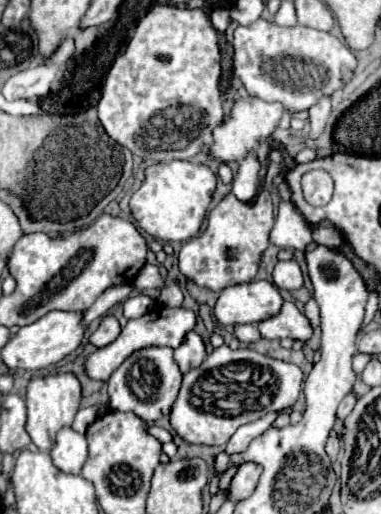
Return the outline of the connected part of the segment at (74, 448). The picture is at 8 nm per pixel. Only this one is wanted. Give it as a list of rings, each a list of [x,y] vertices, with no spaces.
[[[71,427],[59,431],[55,449],[51,451],[51,459],[57,469],[61,469],[63,473],[79,475],[87,461],[87,455],[89,455],[89,449],[87,449],[85,435],[73,431]]]

